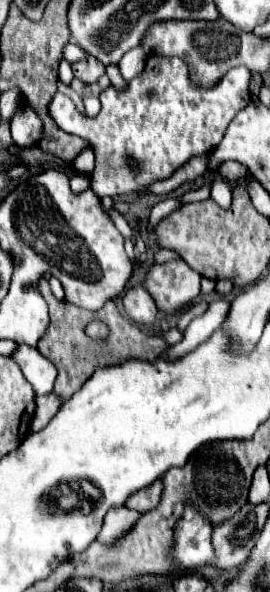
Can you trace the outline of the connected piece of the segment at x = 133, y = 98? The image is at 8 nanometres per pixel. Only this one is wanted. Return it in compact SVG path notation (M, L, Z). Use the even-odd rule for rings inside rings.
M149 56L143 74L133 78L127 90L117 92L109 86L101 92L101 112L95 118L79 114L71 98L61 92L55 94L49 110L59 128L91 142L97 156L91 188L99 198L131 192L149 194L153 182L169 178L191 156L211 152L219 146L227 124L249 102L249 74L245 66L237 66L215 86L201 88L189 80L189 70L183 60ZM125 156L141 162L139 174L127 168Z

